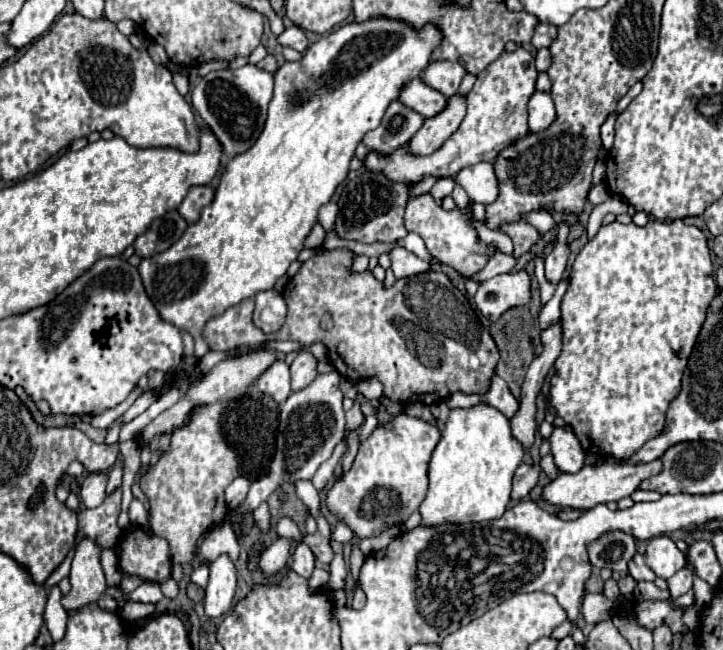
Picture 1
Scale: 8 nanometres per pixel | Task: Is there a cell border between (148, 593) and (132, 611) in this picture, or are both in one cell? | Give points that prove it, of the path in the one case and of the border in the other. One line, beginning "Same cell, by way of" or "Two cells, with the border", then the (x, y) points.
Two cells, with the border (127, 600), (129, 602), (142, 602), (145, 604), (155, 605)

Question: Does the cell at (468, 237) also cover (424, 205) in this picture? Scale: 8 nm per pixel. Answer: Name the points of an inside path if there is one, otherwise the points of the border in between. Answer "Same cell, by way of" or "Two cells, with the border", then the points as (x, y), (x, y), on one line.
Same cell, by way of (447, 225)

